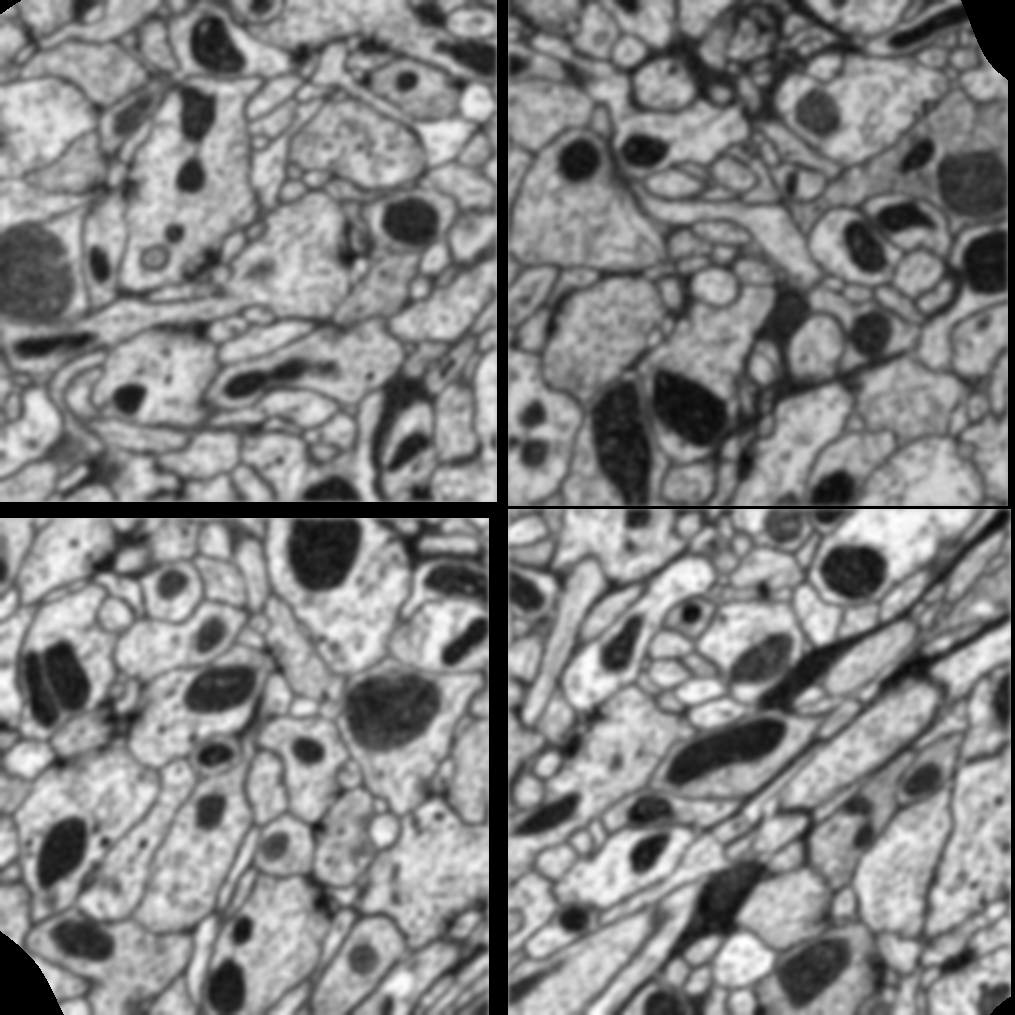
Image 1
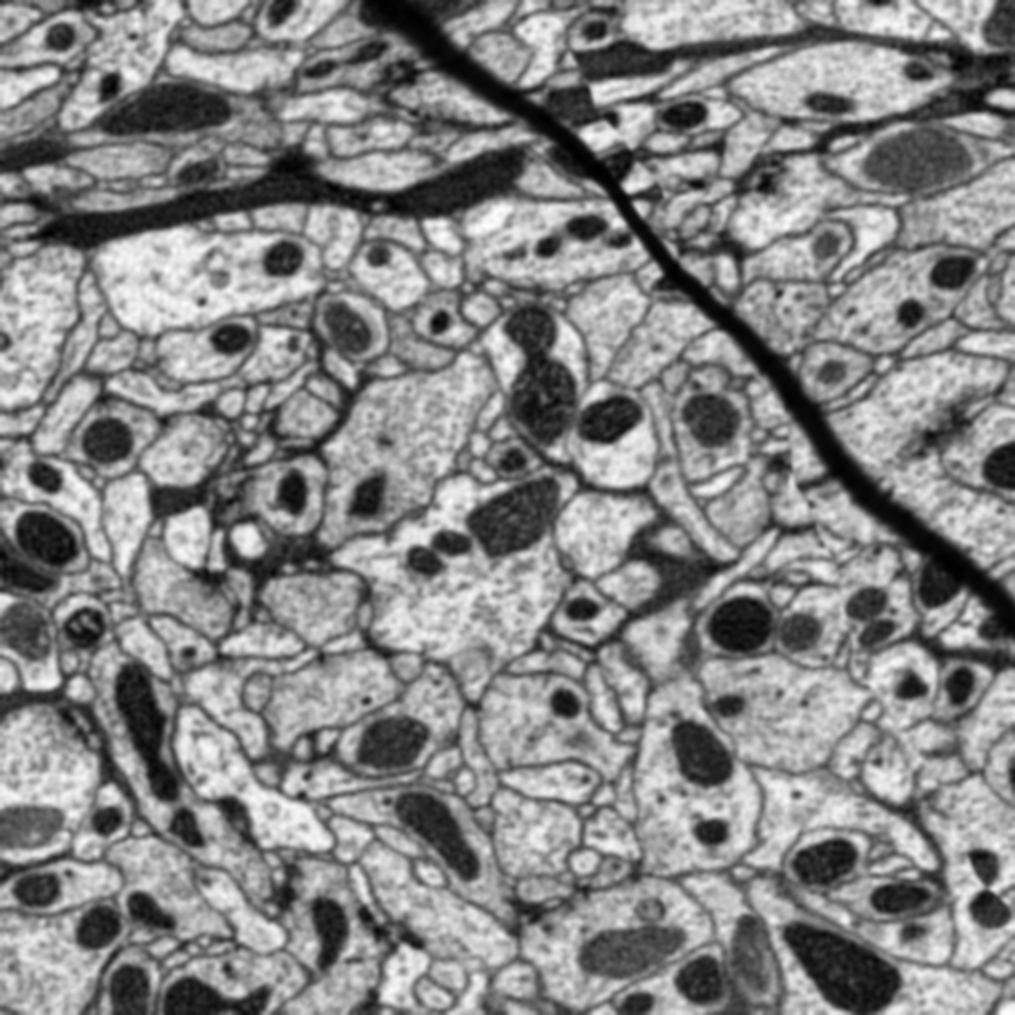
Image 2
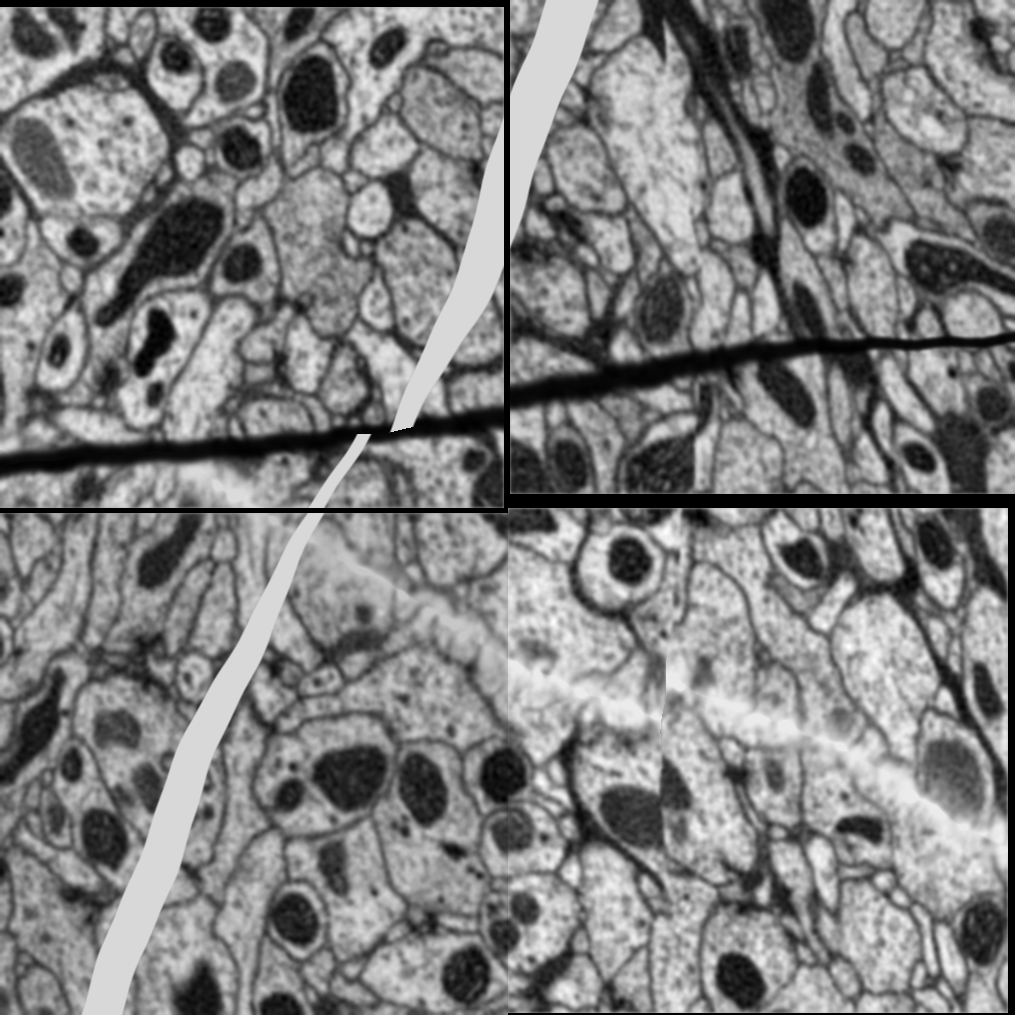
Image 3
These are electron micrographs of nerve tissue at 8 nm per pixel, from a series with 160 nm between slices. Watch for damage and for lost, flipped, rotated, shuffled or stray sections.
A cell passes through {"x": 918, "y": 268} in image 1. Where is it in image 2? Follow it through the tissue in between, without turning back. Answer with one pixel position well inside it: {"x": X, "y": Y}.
{"x": 50, "y": 438}

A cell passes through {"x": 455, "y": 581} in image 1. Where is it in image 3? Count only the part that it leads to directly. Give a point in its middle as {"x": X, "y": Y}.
{"x": 675, "y": 472}

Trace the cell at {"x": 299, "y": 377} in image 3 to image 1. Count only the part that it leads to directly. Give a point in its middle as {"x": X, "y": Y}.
{"x": 526, "y": 430}

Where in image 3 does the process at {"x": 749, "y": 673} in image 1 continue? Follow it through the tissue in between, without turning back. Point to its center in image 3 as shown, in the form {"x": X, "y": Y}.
{"x": 712, "y": 287}

